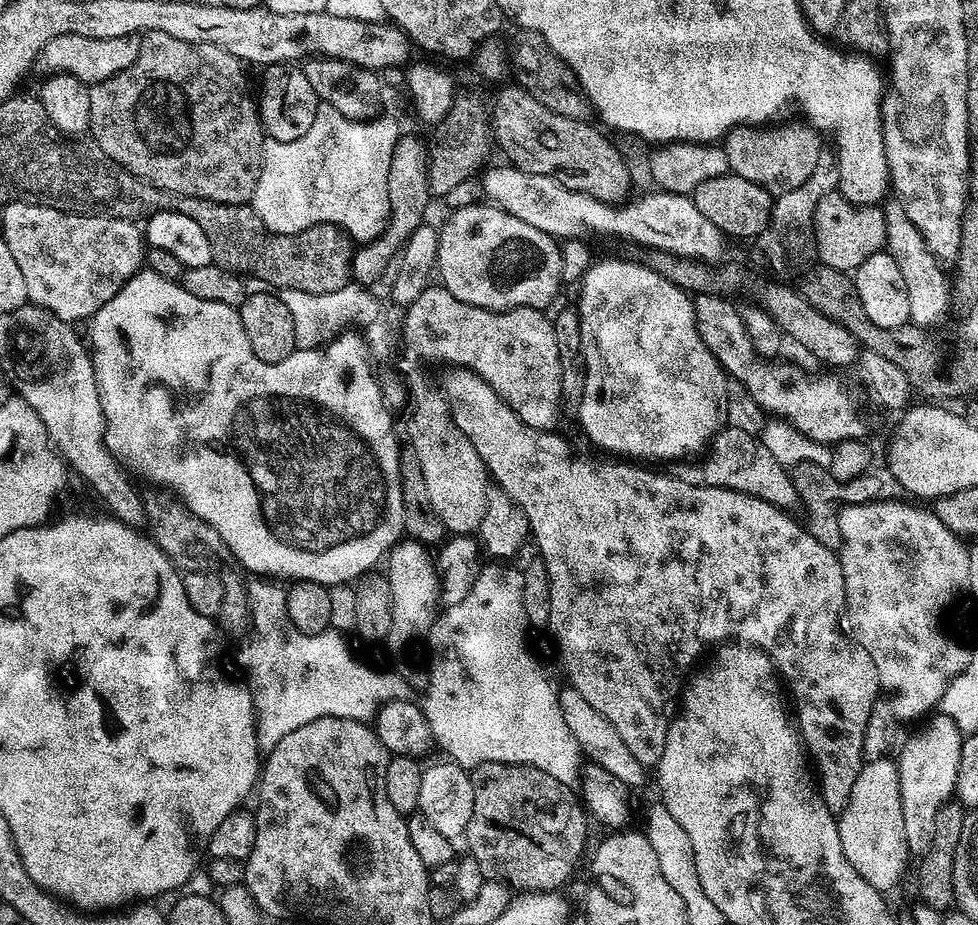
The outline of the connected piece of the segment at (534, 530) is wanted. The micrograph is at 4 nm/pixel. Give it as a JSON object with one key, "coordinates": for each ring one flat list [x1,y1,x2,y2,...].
{"coordinates":[[457,367,449,369,448,372,444,384,442,383,442,391,448,399,452,420,458,430,462,430,470,446,478,450,478,458,482,458,482,462,488,467,489,477,514,503,520,505,528,519,528,530,534,544,536,540,536,548,540,551,537,553,544,562,550,586,550,622,547,631,556,635,560,660,564,663,565,674,568,675,567,683,574,690,578,690,578,694,582,694,582,698,586,698,586,702,590,702,590,706,594,706,594,710,598,710,598,714,602,714,602,718,606,718,606,722,610,722,614,730,618,730,630,754,634,754,634,758,638,758,638,762,642,762,645,769,652,770,659,765,662,750,666,750,668,725,671,724,672,717,677,715,678,697,685,687,686,677,693,671,692,663,700,652,700,640,705,640,712,644,711,646,719,645,729,638,736,642,743,641,753,648,762,649,771,658,779,679,786,685,787,691,788,688,792,691,792,700,796,703,794,720,798,725,798,735,814,765,820,796,833,814,843,812,850,802,850,790,854,790,854,782,858,782,858,774,866,763,866,722,882,689,880,675,874,662,870,662,870,654,866,654,862,646,852,643,840,628,845,602,844,575,839,555,822,546,822,542,818,542,818,538,814,538,801,521,799,524,798,521,791,520,788,517,791,515,785,509,770,506,770,502,762,502,762,498,725,488,706,488,691,479,688,481,679,480,676,476,659,476,648,469,651,467,641,466,636,462,621,462,616,458,595,460,592,456,572,456,571,446,562,437,555,436,555,431,541,430,522,422,522,418,514,414,510,405,477,372]]}

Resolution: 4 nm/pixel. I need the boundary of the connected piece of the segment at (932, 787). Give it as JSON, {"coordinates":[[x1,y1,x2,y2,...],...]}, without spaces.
{"coordinates":[[936,714,928,722,925,728,918,729,905,744,903,741,899,745,900,756,895,757,902,798,902,818,906,826,906,846,916,858,924,856,926,850,930,850,930,842,934,840,934,818,938,816,941,806,953,799,962,739,962,733,948,717]]}

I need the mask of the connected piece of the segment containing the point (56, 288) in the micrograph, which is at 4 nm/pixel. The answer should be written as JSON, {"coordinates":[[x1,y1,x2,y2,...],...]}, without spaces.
{"coordinates":[[16,198,11,202,3,205,4,212,4,232,2,238,10,246,10,254,14,254,14,260,18,262,22,270,22,278,26,278,26,290,31,303,42,306,46,310,50,310,58,314,63,320,69,322,77,322,76,320,84,320,95,317,98,310,102,310,102,306,106,306,106,302,110,302,110,298,114,298,114,294,118,294,118,290,122,290,122,286,130,277,141,271,142,265,146,260,146,240,140,232,135,228,131,219,123,216,110,216,107,214,81,214,78,212,64,212,60,208,51,208,39,202,29,202,24,198]]}

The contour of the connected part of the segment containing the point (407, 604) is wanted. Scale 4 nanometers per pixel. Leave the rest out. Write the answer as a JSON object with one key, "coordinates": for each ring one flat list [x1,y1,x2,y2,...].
{"coordinates":[[401,539,388,553,387,564,386,575,392,595,392,621,386,647,392,652,404,652,415,640,423,636,425,639,431,633,432,624,438,618,435,608,440,604,440,579,433,553,417,540]]}

